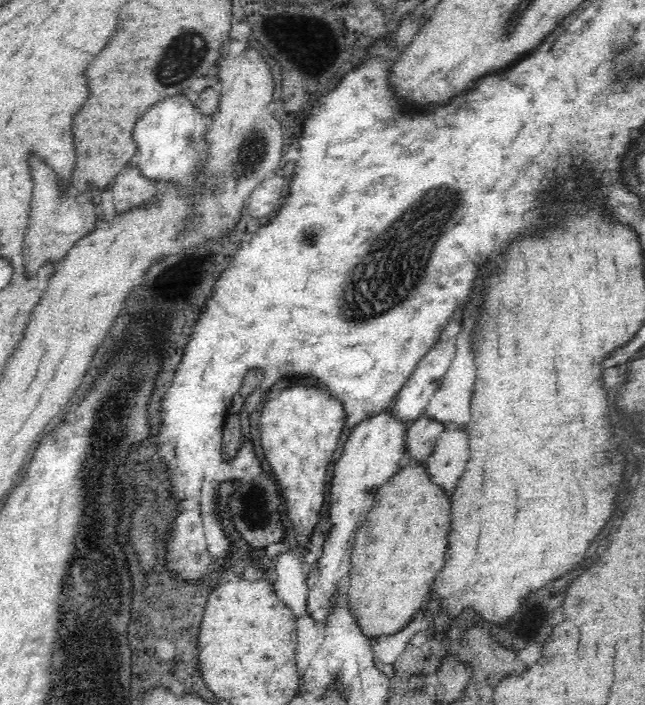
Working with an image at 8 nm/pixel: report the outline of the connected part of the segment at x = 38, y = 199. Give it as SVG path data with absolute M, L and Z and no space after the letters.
M32 160L34 168L34 194L30 199L30 212L26 238L23 240L23 260L27 272L38 270L46 260L60 260L74 242L94 230L100 217L94 211L90 191L81 192L77 197L69 193L65 199L58 197L58 182L54 180L54 172L50 172L40 160Z

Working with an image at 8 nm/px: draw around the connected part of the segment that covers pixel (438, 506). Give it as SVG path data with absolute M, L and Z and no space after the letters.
M425 410L411 423L406 459L398 472L378 488L378 492L374 494L372 508L366 512L366 520L362 520L364 524L360 524L356 533L346 580L347 597L355 617L359 618L359 625L363 628L364 634L371 638L401 631L410 620L414 620L426 605L438 572L444 568L448 534L452 528L452 500L430 478L426 460L434 452L439 436L446 428L448 426L430 416Z

